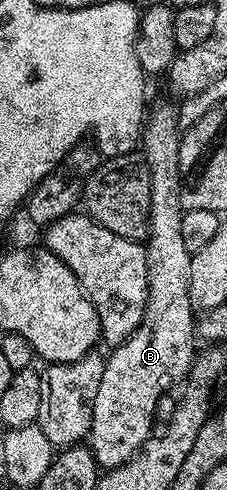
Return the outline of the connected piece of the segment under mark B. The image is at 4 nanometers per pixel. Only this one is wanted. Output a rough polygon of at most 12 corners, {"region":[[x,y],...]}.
{"region":[[143,122],[147,308],[105,358],[87,445],[102,471],[154,433],[193,365],[181,138]]}

